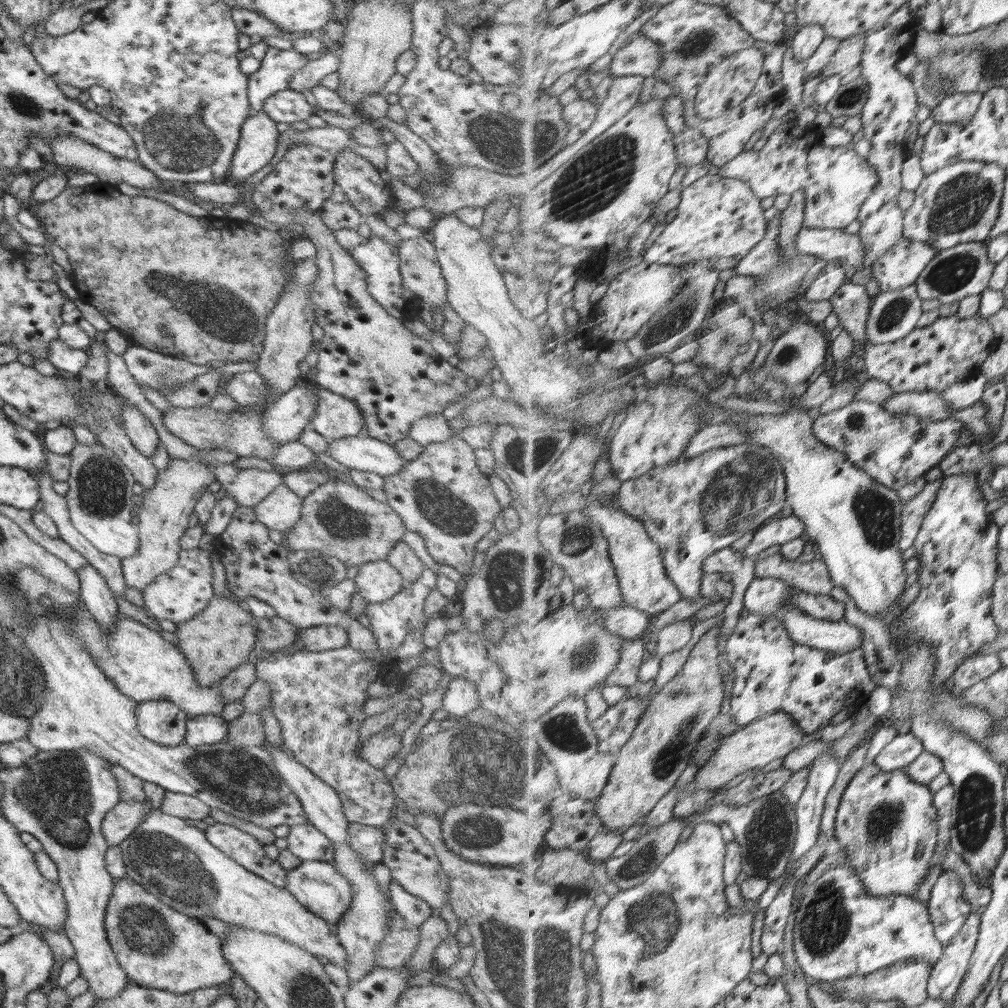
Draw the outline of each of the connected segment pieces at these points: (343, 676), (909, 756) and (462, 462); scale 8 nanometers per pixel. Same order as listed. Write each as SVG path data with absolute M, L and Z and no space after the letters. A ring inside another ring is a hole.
M350 644L326 651L296 650L271 660L253 657L251 662L255 667L257 679L269 687L269 700L272 703L270 708L280 724L281 738L288 753L338 794L342 812L349 823L385 829L394 816L398 800L382 769L374 768L358 754L358 746L361 744L358 731L366 718L362 706L368 699L365 691L370 684L366 673L374 666L380 666L380 663L374 665L371 661L364 661Z
M907 728L877 755L875 763L886 772L905 769L925 750L925 743Z
M457 433L456 435L452 435L452 437L448 437L446 441L440 442L432 442L423 446L422 453L412 461L402 465L402 468L398 473L394 473L392 475L386 475L384 477L384 488L383 491L386 494L386 502L394 509L394 512L400 516L406 530L410 530L410 532L418 532L420 536L424 539L426 548L430 554L430 556L440 564L448 564L448 566L452 566L456 572L459 571L461 575L465 577L469 576L472 572L474 565L473 558L475 557L476 552L476 543L488 534L490 530L494 527L494 521L498 515L505 513L501 508L493 490L490 485L490 479L487 475L484 475L478 468L476 464L475 454L473 452L472 446L470 446L465 440L462 440L462 437Z

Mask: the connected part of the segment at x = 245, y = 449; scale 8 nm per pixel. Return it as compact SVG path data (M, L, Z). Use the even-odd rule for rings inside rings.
M198 406L192 408L180 408L170 407L164 413L162 413L162 422L164 426L168 428L170 434L174 434L176 438L181 438L182 442L186 442L188 446L197 448L198 450L215 450L218 447L222 447L223 450L236 452L239 457L258 457L259 459L268 459L273 456L278 444L274 440L270 440L264 430L262 430L262 412L218 412L214 408Z

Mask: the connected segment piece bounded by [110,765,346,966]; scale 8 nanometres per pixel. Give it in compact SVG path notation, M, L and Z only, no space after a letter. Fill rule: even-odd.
M110 765L110 772L116 778L121 802L135 801L150 806L140 825L120 845L127 877L170 908L194 919L204 920L209 916L228 924L244 925L250 930L274 934L324 962L346 966L346 950L342 942L330 934L328 922L304 908L288 889L278 888L240 866L210 844L205 831L186 824L183 818L152 807L143 792L144 781L138 776L116 765Z

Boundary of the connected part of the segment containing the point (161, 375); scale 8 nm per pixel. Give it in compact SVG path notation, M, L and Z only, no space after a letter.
M129 345L122 357L138 386L149 385L162 395L166 389L178 389L178 385L215 369L215 365L197 365L140 345Z

